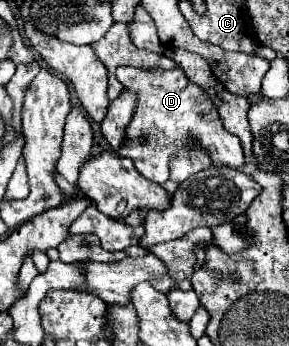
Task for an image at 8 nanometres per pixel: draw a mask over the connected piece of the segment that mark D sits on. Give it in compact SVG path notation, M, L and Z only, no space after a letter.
M117 67L115 75L123 87L129 87L139 95L137 109L127 127L127 137L119 149L119 155L129 157L145 179L163 185L169 179L169 163L181 149L189 149L193 137L199 141L201 149L209 153L213 163L243 169L245 153L241 141L223 127L215 103L211 103L205 91L197 87L197 83L189 81L181 69L145 71L135 67Z

